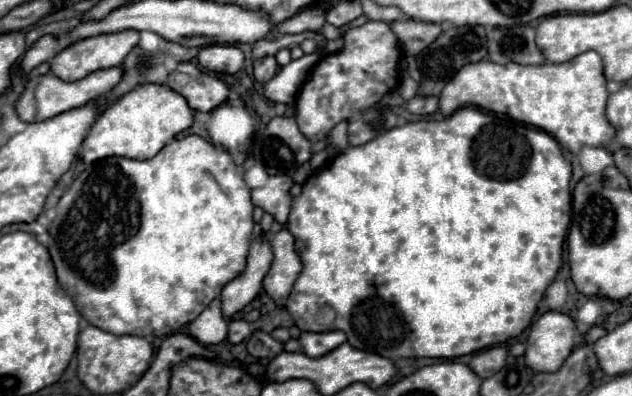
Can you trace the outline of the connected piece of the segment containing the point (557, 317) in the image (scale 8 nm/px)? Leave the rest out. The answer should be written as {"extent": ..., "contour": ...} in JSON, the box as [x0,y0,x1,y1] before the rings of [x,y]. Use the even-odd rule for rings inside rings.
{"extent":[525,312,575,372],"contour":[[[545,312],[527,338],[525,362],[535,372],[557,372],[575,344],[575,322],[563,312]]]}

